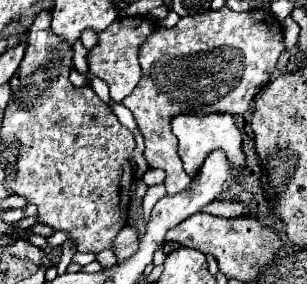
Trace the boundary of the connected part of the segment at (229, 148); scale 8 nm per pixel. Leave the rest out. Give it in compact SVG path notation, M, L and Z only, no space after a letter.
M214 112L214 114L178 114L170 120L170 128L174 132L174 136L178 138L178 156L184 164L184 170L194 176L200 170L200 164L204 162L204 156L208 156L208 152L220 148L226 152L228 162L232 164L234 170L244 168L244 152L242 152L242 132L236 128L232 114L222 114L222 112Z

